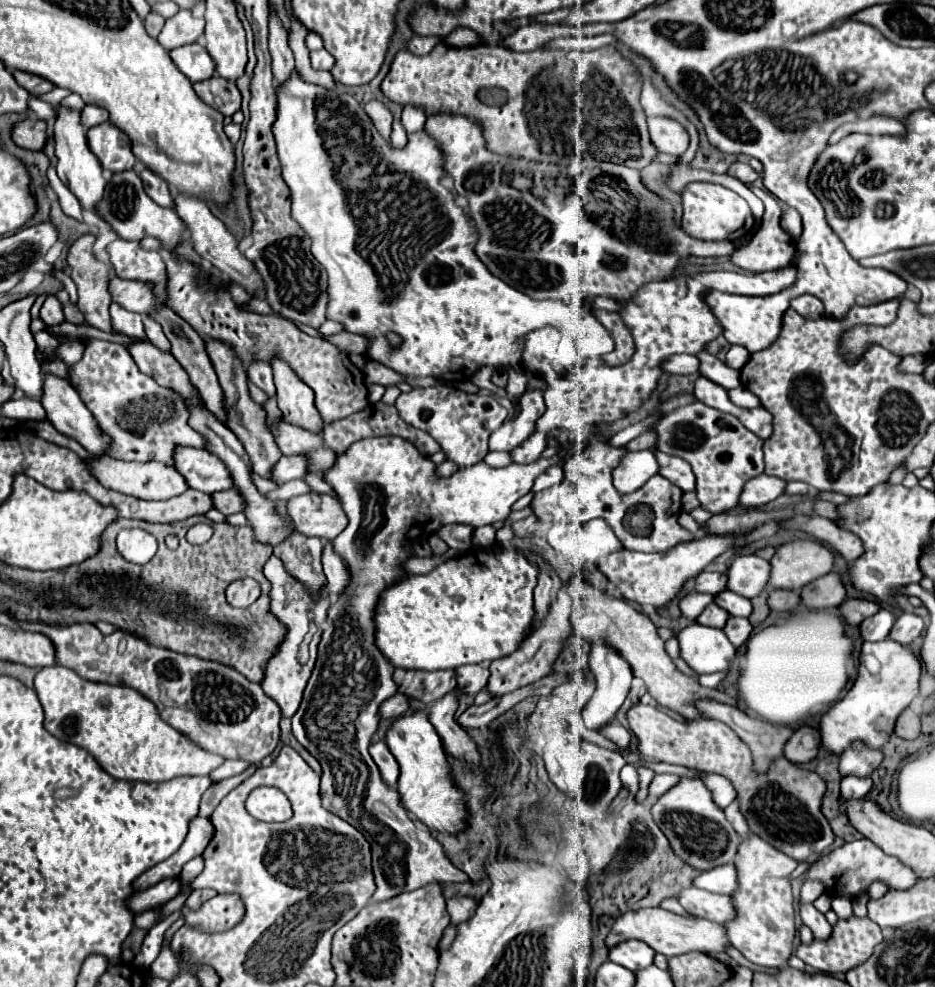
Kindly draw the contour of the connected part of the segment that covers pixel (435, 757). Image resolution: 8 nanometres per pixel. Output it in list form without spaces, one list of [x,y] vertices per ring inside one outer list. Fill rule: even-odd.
[[[425,709],[409,711],[403,717],[395,719],[391,729],[385,735],[385,743],[395,755],[401,775],[399,775],[399,795],[405,809],[427,827],[437,831],[461,831],[465,827],[465,809],[463,795],[453,787],[451,781],[451,763],[443,751],[441,739],[429,723],[429,713]]]

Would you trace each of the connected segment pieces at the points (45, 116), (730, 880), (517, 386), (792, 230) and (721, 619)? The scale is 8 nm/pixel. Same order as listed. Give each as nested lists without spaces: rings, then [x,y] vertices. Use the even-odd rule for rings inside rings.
[[[39,98],[30,99],[28,105],[31,111],[33,111],[41,120],[47,121],[50,119],[55,119],[55,115],[57,115],[57,109],[55,109],[55,105],[44,102]]]
[[[725,863],[721,867],[713,867],[709,871],[699,873],[693,879],[693,887],[699,889],[707,889],[711,893],[725,893],[731,895],[733,889],[737,887],[737,873],[735,873],[735,865],[733,863]]]
[[[509,371],[509,385],[507,385],[507,393],[509,395],[523,395],[527,391],[527,383],[531,379],[531,373],[529,371]]]
[[[787,209],[781,217],[781,225],[785,227],[785,231],[789,231],[789,235],[799,241],[801,231],[803,231],[803,223],[801,223],[801,215],[795,209]]]
[[[711,603],[709,607],[705,607],[705,611],[697,617],[697,621],[701,625],[709,625],[709,627],[717,627],[717,629],[721,629],[727,619],[729,619],[729,613],[723,611],[721,607],[717,607],[715,603]]]

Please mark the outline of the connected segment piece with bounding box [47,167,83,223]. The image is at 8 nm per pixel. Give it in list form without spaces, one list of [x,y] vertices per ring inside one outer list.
[[[49,167],[47,177],[49,177],[49,183],[51,183],[53,191],[55,191],[55,193],[57,193],[57,197],[59,197],[59,203],[61,203],[63,213],[83,223],[83,213],[81,213],[81,205],[79,205],[79,201],[77,201],[77,199],[75,199],[75,195],[73,195],[73,193],[71,193],[63,183],[61,183],[61,179],[57,177],[57,173],[55,173],[55,169],[53,169],[53,167]]]

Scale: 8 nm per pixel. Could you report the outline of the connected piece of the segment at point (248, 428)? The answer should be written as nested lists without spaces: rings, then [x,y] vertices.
[[[203,337],[205,343],[207,343],[207,353],[211,357],[211,363],[215,367],[215,373],[219,377],[219,385],[223,389],[223,395],[225,395],[225,413],[227,413],[227,427],[237,435],[237,439],[245,445],[245,451],[249,453],[251,457],[251,465],[253,465],[253,471],[259,473],[261,477],[265,479],[271,479],[269,477],[269,471],[273,467],[273,463],[281,457],[281,451],[277,451],[277,443],[271,435],[271,431],[267,429],[265,425],[265,409],[251,401],[249,397],[249,391],[247,391],[247,371],[243,369],[241,361],[235,357],[235,353],[229,349],[229,345],[221,343],[221,341],[215,341],[211,337]]]

